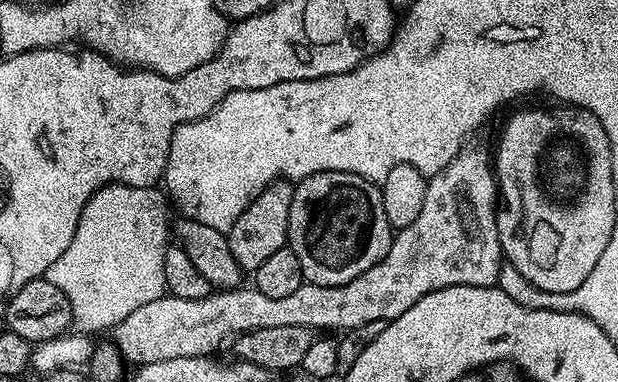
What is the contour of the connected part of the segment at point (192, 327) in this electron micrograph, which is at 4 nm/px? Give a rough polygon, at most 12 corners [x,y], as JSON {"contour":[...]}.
{"contour":[[465,145],[417,221],[345,285],[164,293],[113,328],[140,365],[253,329],[346,333],[437,289],[493,287],[492,156]]}

